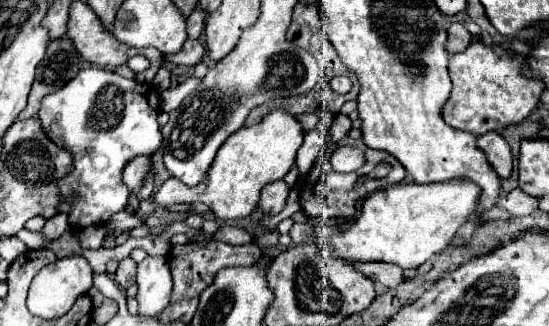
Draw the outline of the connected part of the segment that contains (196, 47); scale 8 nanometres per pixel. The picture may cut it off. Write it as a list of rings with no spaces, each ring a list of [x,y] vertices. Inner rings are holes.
[[[186,40],[180,54],[172,54],[172,58],[166,58],[172,64],[184,64],[184,66],[194,66],[196,62],[202,60],[206,48],[202,40]]]

